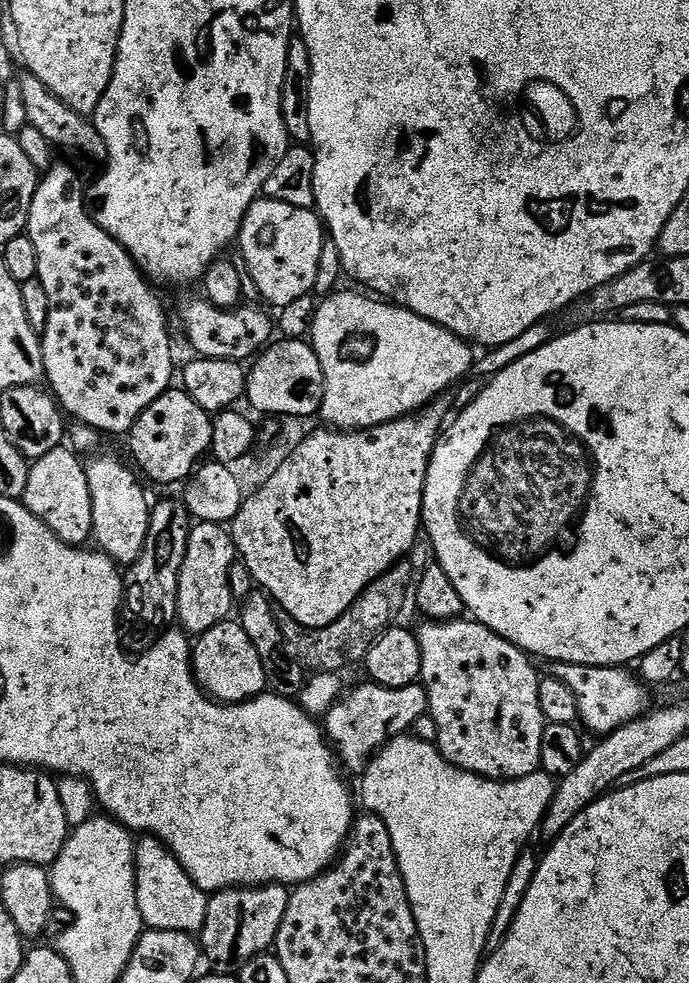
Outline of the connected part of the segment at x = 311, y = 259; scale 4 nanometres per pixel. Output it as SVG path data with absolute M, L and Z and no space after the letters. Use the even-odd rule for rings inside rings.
M257 198L244 215L238 237L247 279L252 279L261 298L269 300L276 310L283 310L295 300L305 299L315 289L318 258L325 239L326 229L313 209L286 206L286 202Z

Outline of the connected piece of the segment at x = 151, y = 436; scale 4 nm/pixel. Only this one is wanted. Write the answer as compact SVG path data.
M164 392L136 419L132 431L127 433L126 441L128 440L128 448L132 451L131 463L156 484L176 484L179 480L180 484L187 481L198 462L203 461L211 449L212 424L213 417L210 413L202 410L202 406L198 406L187 392Z

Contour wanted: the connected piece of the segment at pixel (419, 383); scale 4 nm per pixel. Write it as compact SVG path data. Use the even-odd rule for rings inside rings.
M337 290L323 297L316 304L316 317L312 319L310 345L317 354L318 362L321 364L322 374L324 375L324 397L322 398L318 416L325 425L331 426L336 430L373 428L379 424L389 424L392 420L400 420L403 416L411 416L432 403L443 392L447 392L453 386L459 385L474 368L474 355L472 356L471 352L473 349L470 347L469 341L461 340L459 336L456 336L450 330L446 330L442 326L438 326L434 322L414 314L409 308L401 308L391 302L385 302L383 299L373 298L368 294L363 295L359 296L356 292Z

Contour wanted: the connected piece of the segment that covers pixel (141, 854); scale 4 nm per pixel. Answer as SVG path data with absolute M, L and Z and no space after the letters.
M143 835L135 843L135 894L144 925L151 931L174 930L188 935L204 928L207 893L201 891L184 870L177 858L155 836Z

